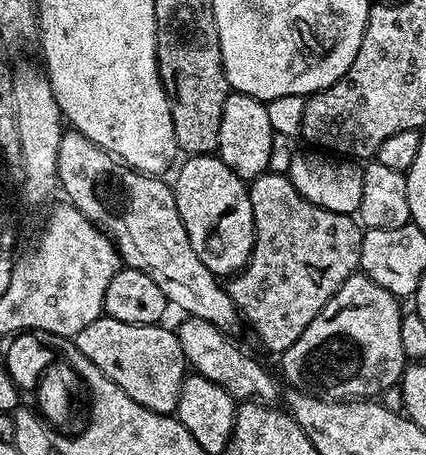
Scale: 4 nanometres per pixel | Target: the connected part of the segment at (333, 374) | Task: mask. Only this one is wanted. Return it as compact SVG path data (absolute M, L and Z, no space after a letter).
M364 274L349 276L329 299L327 306L323 306L323 310L315 314L315 322L311 322L311 326L307 326L307 330L299 334L299 342L280 353L282 374L290 380L289 384L294 389L316 390L333 402L380 397L400 381L407 367L403 341L399 335L403 308L397 304L400 304L398 297L383 290L383 286L371 282L371 278Z

